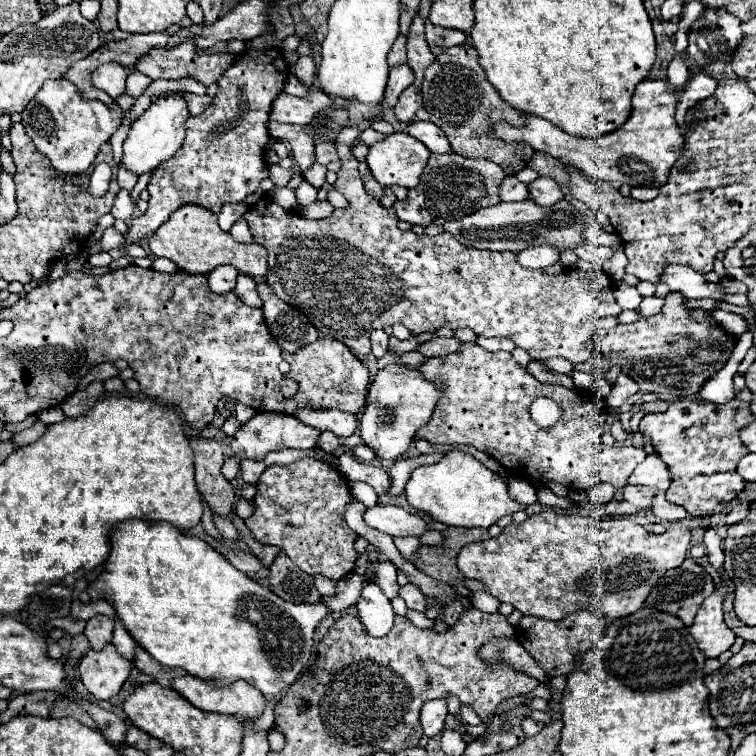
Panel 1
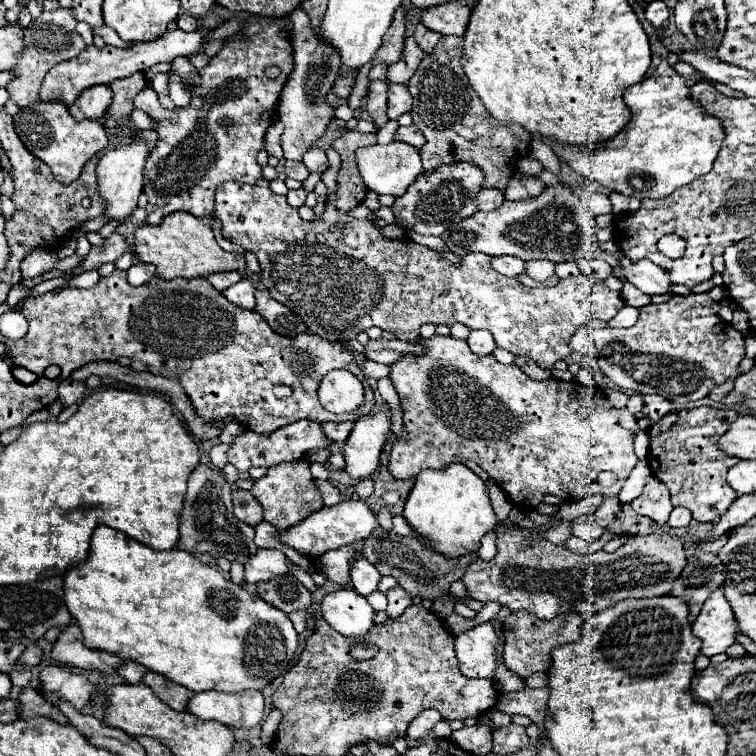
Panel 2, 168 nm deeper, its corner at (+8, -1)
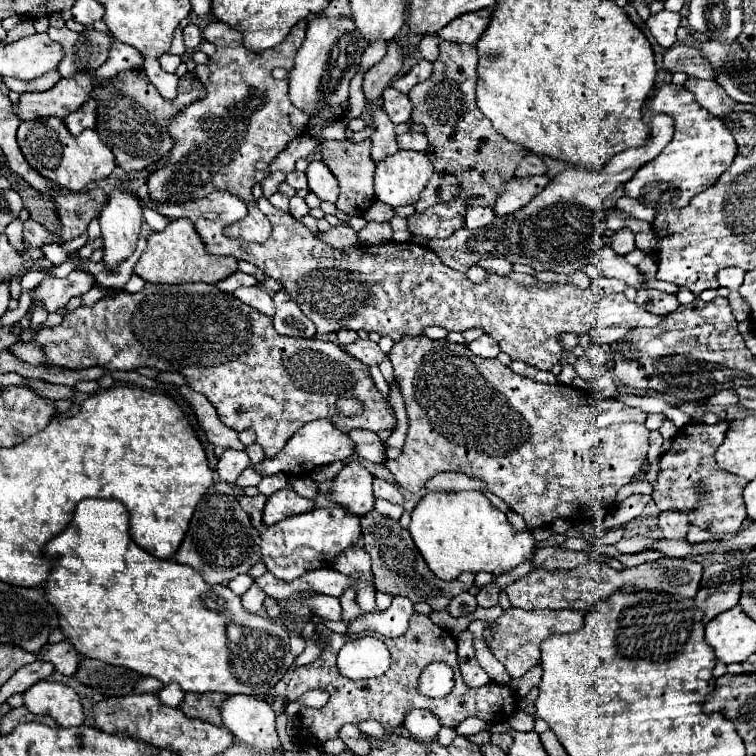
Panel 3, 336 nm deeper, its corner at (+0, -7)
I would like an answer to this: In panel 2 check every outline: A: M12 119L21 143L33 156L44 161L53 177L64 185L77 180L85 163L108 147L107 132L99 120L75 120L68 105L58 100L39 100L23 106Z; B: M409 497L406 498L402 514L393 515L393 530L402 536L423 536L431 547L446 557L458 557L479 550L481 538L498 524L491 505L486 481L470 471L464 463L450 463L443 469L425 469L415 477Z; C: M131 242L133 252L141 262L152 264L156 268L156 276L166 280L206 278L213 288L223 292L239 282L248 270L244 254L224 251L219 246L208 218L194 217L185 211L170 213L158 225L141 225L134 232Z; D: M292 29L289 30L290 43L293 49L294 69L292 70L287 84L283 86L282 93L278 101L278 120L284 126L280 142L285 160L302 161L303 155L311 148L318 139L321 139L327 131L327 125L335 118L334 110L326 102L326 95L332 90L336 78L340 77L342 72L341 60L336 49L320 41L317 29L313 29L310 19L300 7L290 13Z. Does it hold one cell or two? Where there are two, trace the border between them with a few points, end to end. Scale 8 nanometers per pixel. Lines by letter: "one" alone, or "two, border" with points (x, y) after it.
A: one
B: two, border (402, 514), (406, 522), (418, 535)
C: two, border (241, 274), (237, 270), (227, 270), (213, 272), (205, 277)
D: one

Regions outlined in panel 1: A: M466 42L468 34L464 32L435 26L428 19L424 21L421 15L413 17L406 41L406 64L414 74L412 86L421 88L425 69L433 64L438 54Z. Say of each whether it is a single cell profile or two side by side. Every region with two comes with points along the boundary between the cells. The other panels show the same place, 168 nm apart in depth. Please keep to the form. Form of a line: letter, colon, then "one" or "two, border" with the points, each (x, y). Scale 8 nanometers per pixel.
A: two, border (424, 21), (423, 33), (426, 44), (435, 56)

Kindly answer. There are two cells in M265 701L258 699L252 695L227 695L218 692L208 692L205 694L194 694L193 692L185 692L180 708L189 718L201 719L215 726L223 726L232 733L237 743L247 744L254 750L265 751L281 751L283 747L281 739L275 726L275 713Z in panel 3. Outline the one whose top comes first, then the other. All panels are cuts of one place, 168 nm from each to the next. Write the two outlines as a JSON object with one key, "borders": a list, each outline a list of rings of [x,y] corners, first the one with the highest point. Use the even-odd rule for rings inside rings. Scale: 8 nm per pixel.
{"borders":[[[[185,692],[180,708],[189,718],[201,719],[215,726],[222,726],[221,706],[229,698],[227,694]]],[[[236,694],[230,695],[221,706],[222,726],[232,733],[237,743],[247,744],[254,750],[281,751],[283,747],[275,726],[275,713],[265,701],[256,696]]]]}

